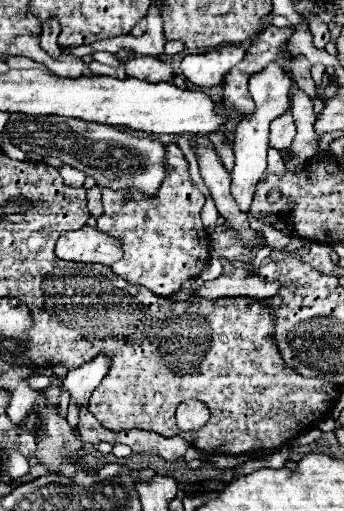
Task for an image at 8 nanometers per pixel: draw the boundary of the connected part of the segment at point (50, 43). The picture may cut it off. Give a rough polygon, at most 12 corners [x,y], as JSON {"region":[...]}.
{"region":[[50,18],[42,24],[40,46],[50,56],[60,56],[56,42],[60,24]]}

